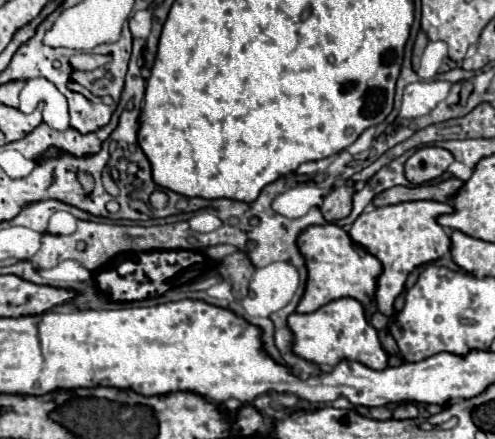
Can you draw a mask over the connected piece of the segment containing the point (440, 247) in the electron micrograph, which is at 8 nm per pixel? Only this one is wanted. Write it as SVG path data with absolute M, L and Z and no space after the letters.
M411 201L411 203L387 205L387 207L377 207L373 211L367 211L363 215L359 215L357 221L351 225L351 229L349 229L351 239L355 243L363 245L383 265L383 273L379 277L377 293L375 293L379 313L393 317L395 315L393 303L403 293L409 273L421 265L441 259L443 255L447 255L451 251L451 237L437 223L437 217L453 213L453 211L455 209L451 207L451 203Z

